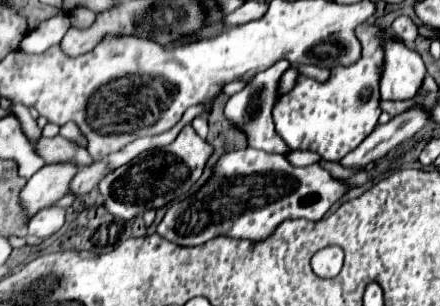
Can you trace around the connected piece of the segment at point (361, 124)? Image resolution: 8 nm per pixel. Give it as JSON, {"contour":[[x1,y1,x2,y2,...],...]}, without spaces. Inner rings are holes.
{"contour":[[371,24,359,28,357,32,363,44,363,56,359,62,347,68,331,70,327,82,317,82,313,78,299,76,295,88,287,92,273,110,273,120,279,136,291,150,311,150,325,160,339,162,371,128,375,128,381,108,379,108,379,64,383,60,381,30]]}

